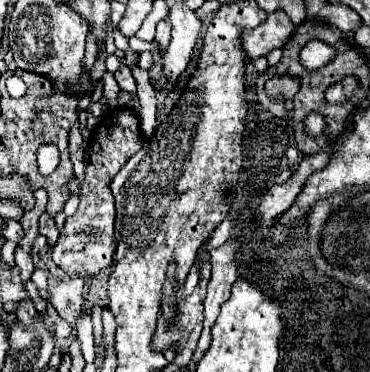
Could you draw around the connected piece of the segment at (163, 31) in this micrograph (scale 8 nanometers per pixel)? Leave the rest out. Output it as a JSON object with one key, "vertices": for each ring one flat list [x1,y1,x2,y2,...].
{"vertices":[[160,21,160,23,158,23,158,27,156,27,156,39,154,39,154,41,160,45,158,53,160,53,160,55,166,53,168,43,170,43,170,23,168,23,168,21]]}

